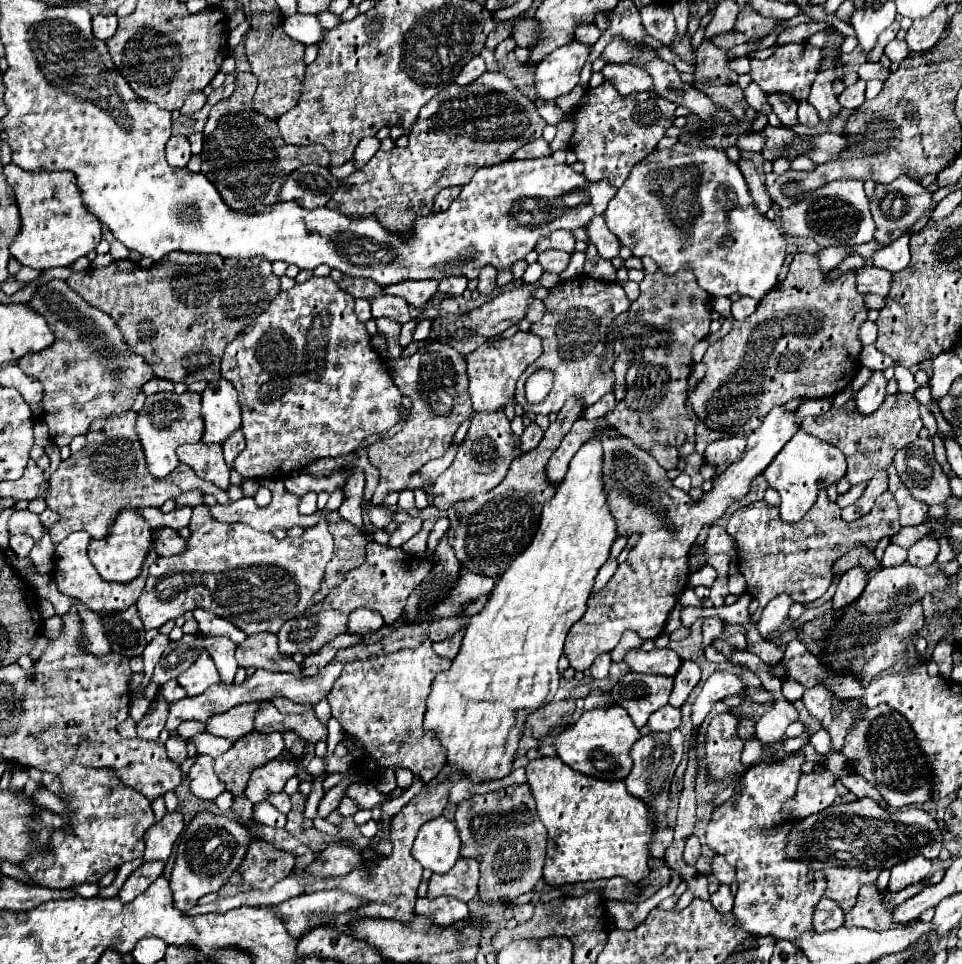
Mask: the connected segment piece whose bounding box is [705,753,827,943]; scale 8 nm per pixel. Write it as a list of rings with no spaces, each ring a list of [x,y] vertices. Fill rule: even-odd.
[[[791,753],[791,755],[785,755],[783,759],[771,759],[771,761],[761,761],[753,765],[745,773],[745,779],[741,781],[741,789],[737,793],[739,797],[717,805],[705,831],[707,845],[717,855],[725,857],[727,863],[731,863],[737,871],[739,891],[735,895],[733,915],[737,917],[739,927],[757,935],[771,935],[775,939],[787,939],[791,943],[795,943],[795,935],[801,935],[803,931],[813,929],[813,911],[815,911],[815,905],[825,895],[825,887],[827,887],[827,881],[823,879],[825,875],[821,871],[807,867],[807,863],[791,859],[785,853],[787,835],[789,835],[787,831],[793,829],[799,817],[783,815],[781,809],[785,801],[793,799],[797,793],[797,783],[799,783],[799,777],[803,775],[801,771],[803,763],[805,763],[803,753]]]

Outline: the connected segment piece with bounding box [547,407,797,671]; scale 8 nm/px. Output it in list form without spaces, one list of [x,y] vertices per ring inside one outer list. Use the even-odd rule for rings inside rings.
[[[773,407],[763,425],[747,437],[745,453],[721,475],[717,475],[713,489],[703,493],[701,499],[691,499],[687,493],[673,487],[673,483],[667,481],[663,467],[659,467],[659,463],[655,463],[647,451],[639,451],[639,447],[635,447],[629,439],[607,437],[605,431],[595,431],[597,423],[607,423],[607,419],[601,417],[597,421],[587,421],[581,417],[575,421],[547,465],[549,479],[553,483],[561,483],[569,461],[581,449],[581,445],[591,437],[599,437],[605,449],[603,479],[611,503],[611,513],[619,523],[619,533],[641,533],[639,545],[631,549],[627,561],[619,565],[607,587],[591,595],[587,613],[571,627],[567,635],[563,653],[575,671],[589,669],[597,655],[613,651],[625,631],[639,633],[643,641],[655,639],[663,633],[669,613],[689,583],[689,551],[697,541],[699,531],[705,525],[713,525],[717,519],[721,519],[731,505],[749,493],[751,481],[763,473],[763,467],[767,467],[783,449],[783,445],[795,435],[797,427],[793,417],[793,413],[787,413],[781,407]]]

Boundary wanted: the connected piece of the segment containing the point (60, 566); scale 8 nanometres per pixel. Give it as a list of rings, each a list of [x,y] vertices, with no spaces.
[[[77,531],[77,533],[71,533],[65,541],[61,541],[57,545],[57,549],[55,549],[55,567],[53,567],[53,573],[51,573],[53,581],[57,583],[57,589],[61,593],[73,597],[73,599],[79,599],[89,611],[93,611],[97,615],[109,615],[109,613],[129,609],[133,603],[137,603],[137,599],[139,599],[139,595],[145,587],[149,567],[159,557],[157,551],[155,551],[155,543],[151,543],[151,549],[149,549],[147,559],[143,563],[143,569],[133,581],[129,581],[129,583],[109,583],[109,581],[103,581],[99,577],[99,573],[95,571],[95,567],[91,565],[89,557],[87,557],[89,541],[91,541],[91,537],[85,531]]]

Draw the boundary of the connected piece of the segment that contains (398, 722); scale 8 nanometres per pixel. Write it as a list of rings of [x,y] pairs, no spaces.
[[[421,643],[417,649],[401,649],[391,655],[353,661],[343,667],[327,701],[343,731],[363,745],[361,759],[369,773],[371,765],[377,771],[409,769],[417,779],[429,783],[443,769],[443,751],[439,751],[435,735],[423,731],[423,715],[435,675],[449,667],[451,661],[439,659],[431,649],[431,643]]]

